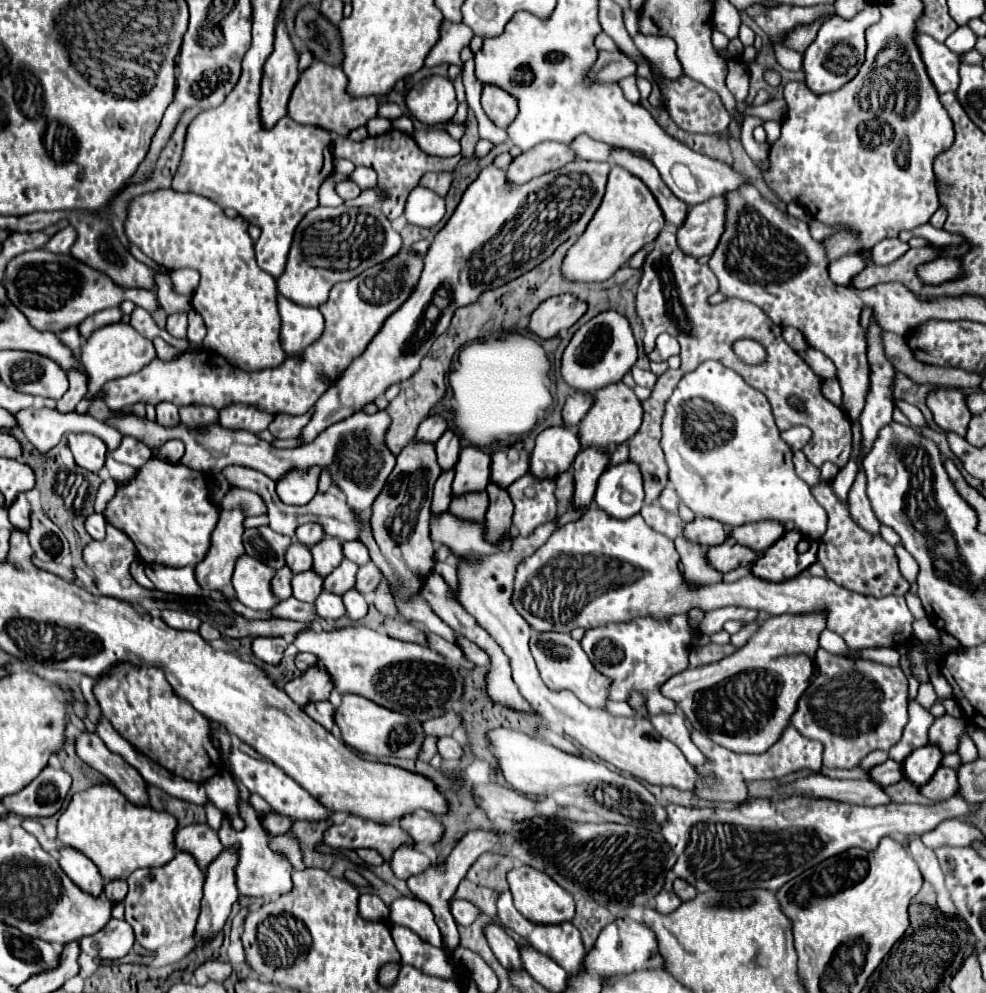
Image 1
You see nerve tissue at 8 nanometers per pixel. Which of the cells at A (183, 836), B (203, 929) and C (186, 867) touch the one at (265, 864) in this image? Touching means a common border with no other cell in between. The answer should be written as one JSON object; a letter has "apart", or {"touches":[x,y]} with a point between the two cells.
{"A":{"touches":[220,840]},"B":{"touches":[235,873]},"C":"apart"}

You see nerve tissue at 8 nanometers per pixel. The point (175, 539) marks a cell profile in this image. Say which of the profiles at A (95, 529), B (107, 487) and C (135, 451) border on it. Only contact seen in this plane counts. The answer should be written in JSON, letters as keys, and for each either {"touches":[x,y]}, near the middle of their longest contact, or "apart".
{"A":{"touches":[104,519]},"B":{"touches":[109,499]},"C":{"touches":[144,462]}}

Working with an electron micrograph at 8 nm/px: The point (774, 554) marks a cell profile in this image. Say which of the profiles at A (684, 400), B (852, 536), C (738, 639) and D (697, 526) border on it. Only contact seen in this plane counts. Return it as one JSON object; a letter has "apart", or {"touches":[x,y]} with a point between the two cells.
{"A":{"touches":[805,535]},"B":{"touches":[817,550]},"C":"apart","D":"apart"}

